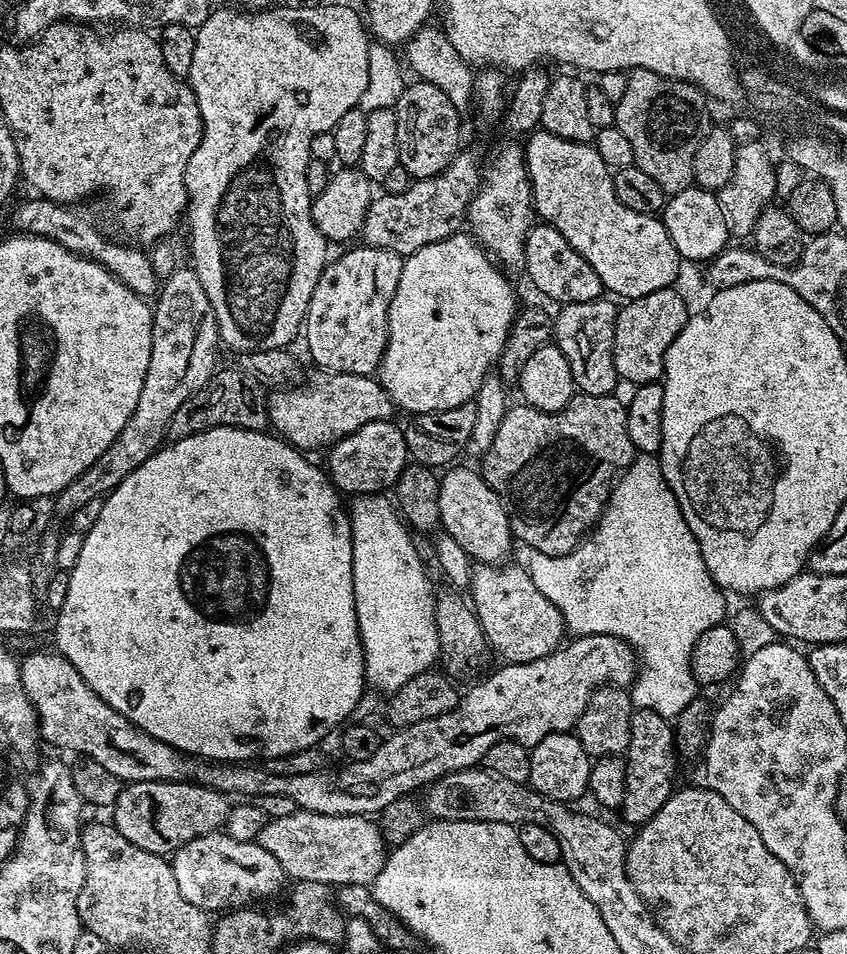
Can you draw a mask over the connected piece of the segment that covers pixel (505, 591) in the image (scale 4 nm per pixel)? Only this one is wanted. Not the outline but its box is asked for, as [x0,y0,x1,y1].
[470,563,566,664]

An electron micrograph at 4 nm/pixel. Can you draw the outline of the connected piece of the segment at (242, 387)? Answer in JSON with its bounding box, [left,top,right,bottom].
[167,366,269,441]

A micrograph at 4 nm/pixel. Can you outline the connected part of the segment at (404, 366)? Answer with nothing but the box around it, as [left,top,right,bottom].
[378,234,518,414]

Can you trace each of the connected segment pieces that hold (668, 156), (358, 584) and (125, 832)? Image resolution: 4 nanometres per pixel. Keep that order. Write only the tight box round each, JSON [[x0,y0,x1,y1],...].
[[614,68,714,194],[348,495,441,694],[110,780,228,858]]

